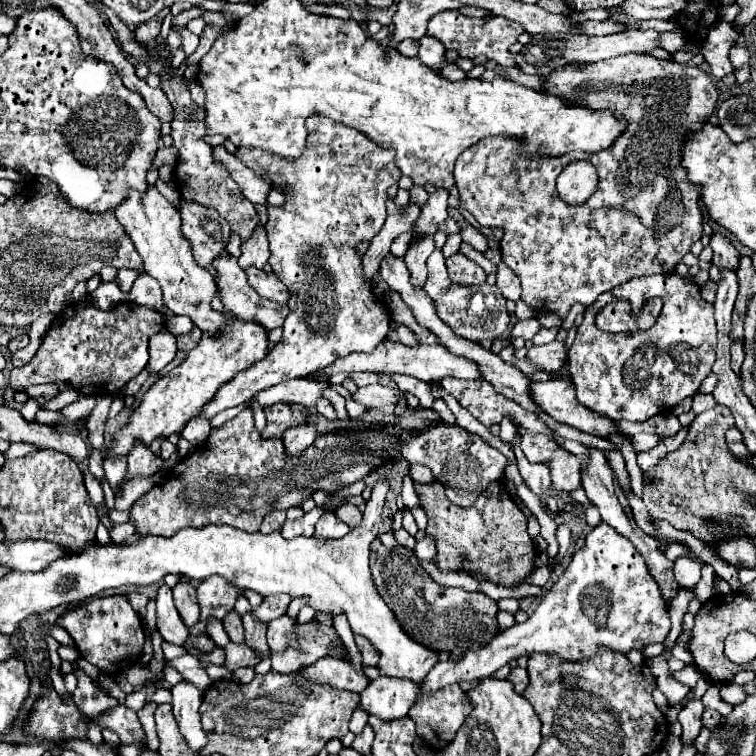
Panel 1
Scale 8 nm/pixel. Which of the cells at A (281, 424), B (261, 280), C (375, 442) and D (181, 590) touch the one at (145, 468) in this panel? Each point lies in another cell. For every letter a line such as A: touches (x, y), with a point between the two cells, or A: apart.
A: apart
B: apart
C: touches (175, 466)
D: apart

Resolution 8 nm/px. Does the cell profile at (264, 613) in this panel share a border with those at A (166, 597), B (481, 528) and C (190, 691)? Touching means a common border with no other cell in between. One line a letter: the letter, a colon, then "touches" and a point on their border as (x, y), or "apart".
A: apart
B: apart
C: apart

